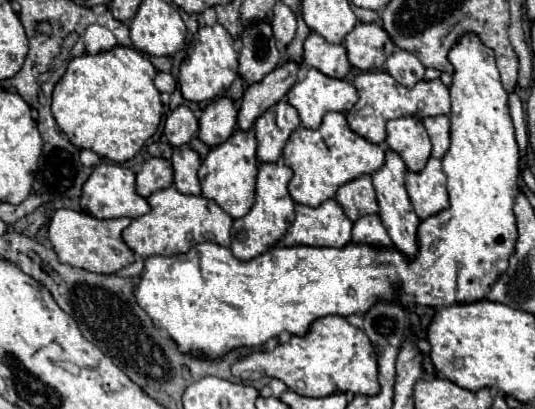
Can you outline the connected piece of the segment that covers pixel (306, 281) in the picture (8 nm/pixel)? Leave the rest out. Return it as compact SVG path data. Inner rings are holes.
M465 34L459 44L449 52L449 60L455 68L453 74L453 86L449 88L451 92L451 146L447 150L447 154L443 156L443 172L447 176L447 190L449 190L449 208L441 210L437 216L429 216L427 220L423 220L419 224L419 252L417 258L413 262L407 262L407 258L395 250L395 248L373 248L373 246L357 246L357 244L347 244L345 248L313 248L313 246L293 246L293 248L285 248L285 246L275 246L269 252L249 260L249 262L241 262L237 260L229 248L223 248L219 244L213 242L201 242L195 244L193 248L189 248L189 252L185 254L171 254L171 256L149 256L145 258L145 268L143 274L135 286L135 298L139 302L139 306L151 316L153 324L157 324L157 328L163 328L169 332L169 336L173 338L173 342L177 344L179 352L187 354L187 356L199 356L203 360L221 360L225 354L229 354L235 348L261 348L269 338L277 338L281 332L289 332L293 336L305 336L309 332L311 322L315 322L317 318L329 316L329 314L337 314L337 316L351 316L351 314L359 314L363 316L375 302L379 300L401 300L403 304L425 304L425 306L451 306L451 304L471 304L471 302L479 302L487 296L489 288L497 282L497 278L507 270L507 260L509 256L515 252L515 242L517 242L517 226L515 226L515 214L513 214L513 204L515 204L515 196L517 196L517 180L519 176L519 148L513 134L513 124L511 124L511 116L509 116L509 106L507 106L507 92L501 86L499 80L499 72L495 66L495 54L493 50L489 50L487 46L481 44L481 40L475 34Z

